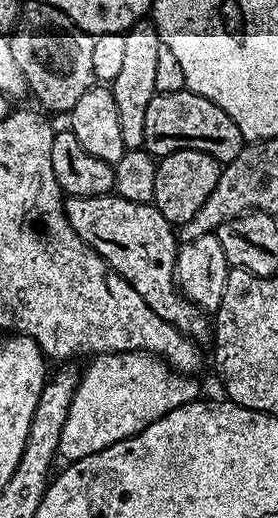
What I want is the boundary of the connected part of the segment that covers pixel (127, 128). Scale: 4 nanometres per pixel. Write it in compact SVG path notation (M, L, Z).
M140 23L125 33L125 51L121 54L121 71L117 79L109 83L113 103L117 103L117 119L121 123L121 139L124 150L143 148L145 135L145 110L149 99L156 95L155 69L157 67L157 47L159 33L151 23Z

